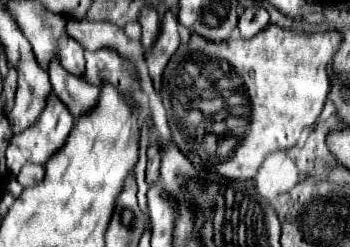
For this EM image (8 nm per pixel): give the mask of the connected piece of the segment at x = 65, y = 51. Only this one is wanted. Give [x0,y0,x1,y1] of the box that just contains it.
[59,36,85,76]

